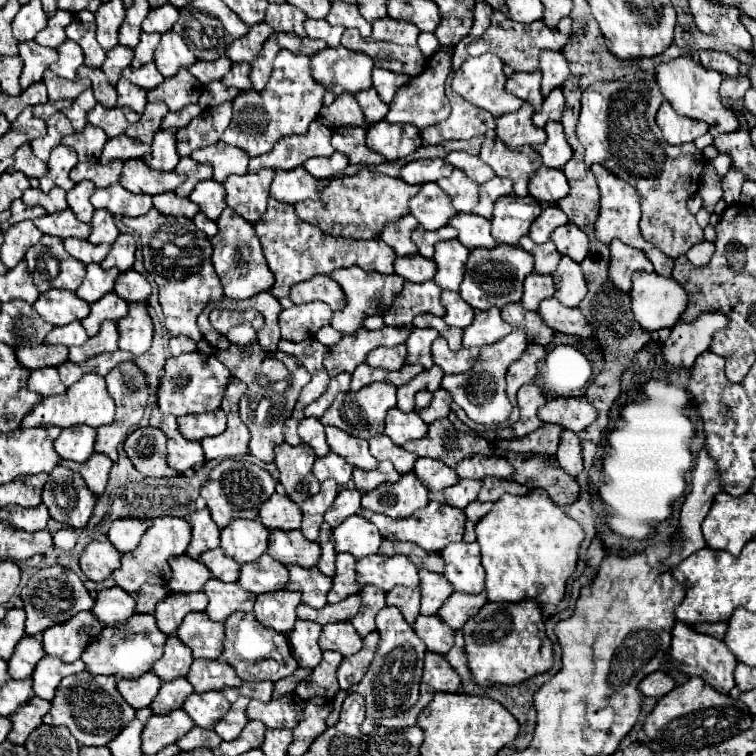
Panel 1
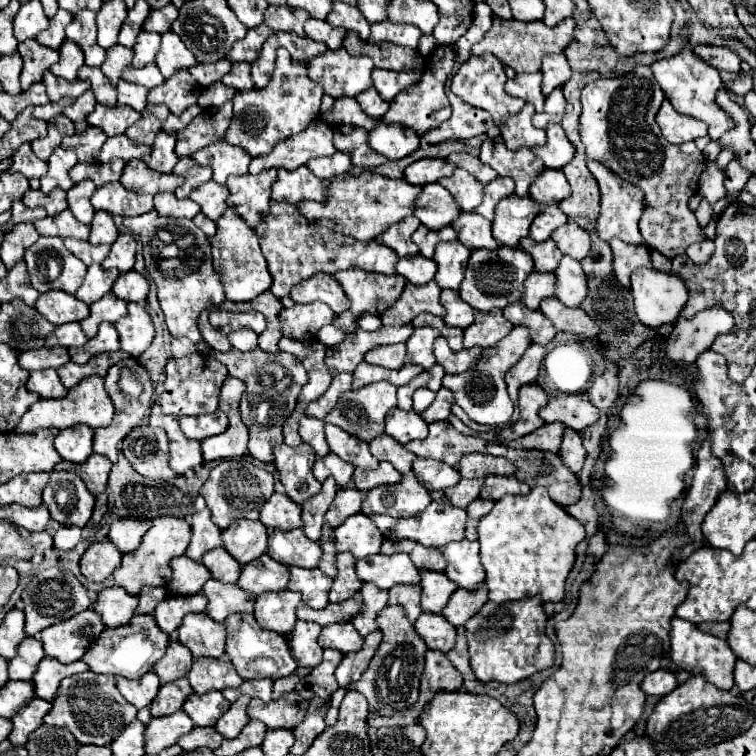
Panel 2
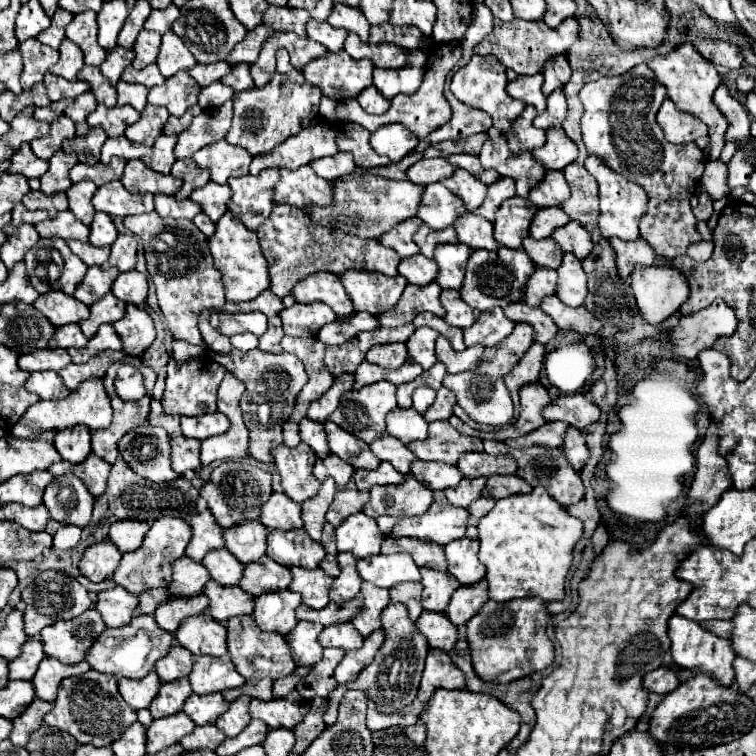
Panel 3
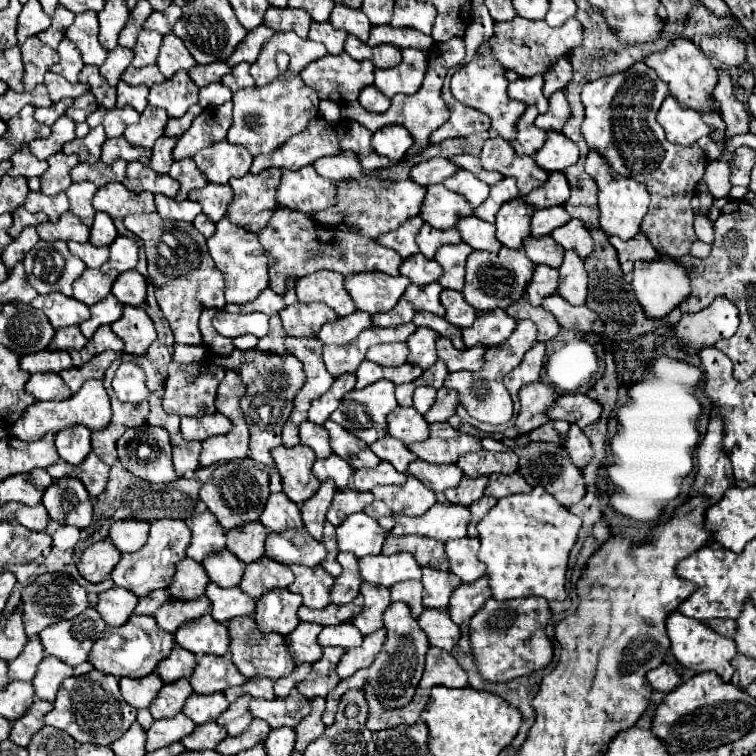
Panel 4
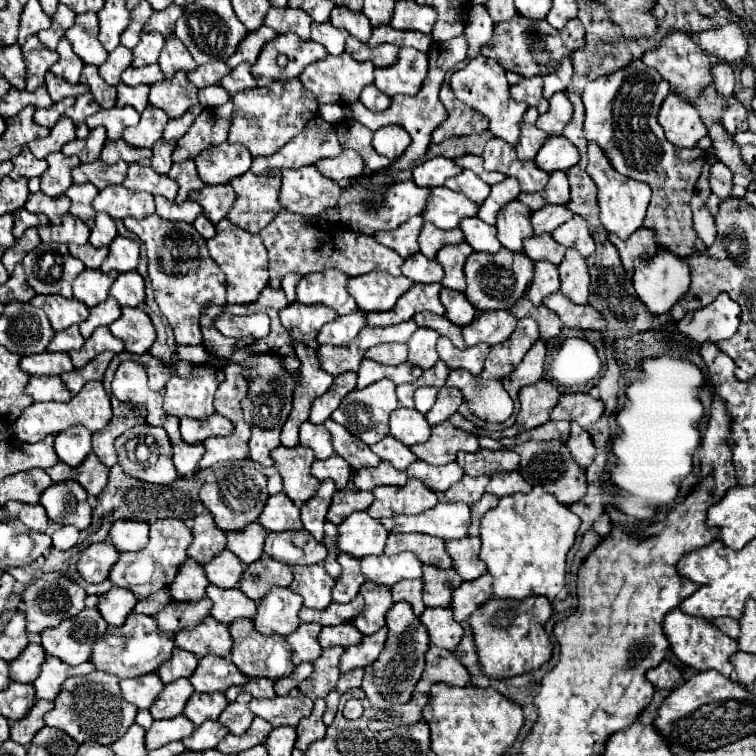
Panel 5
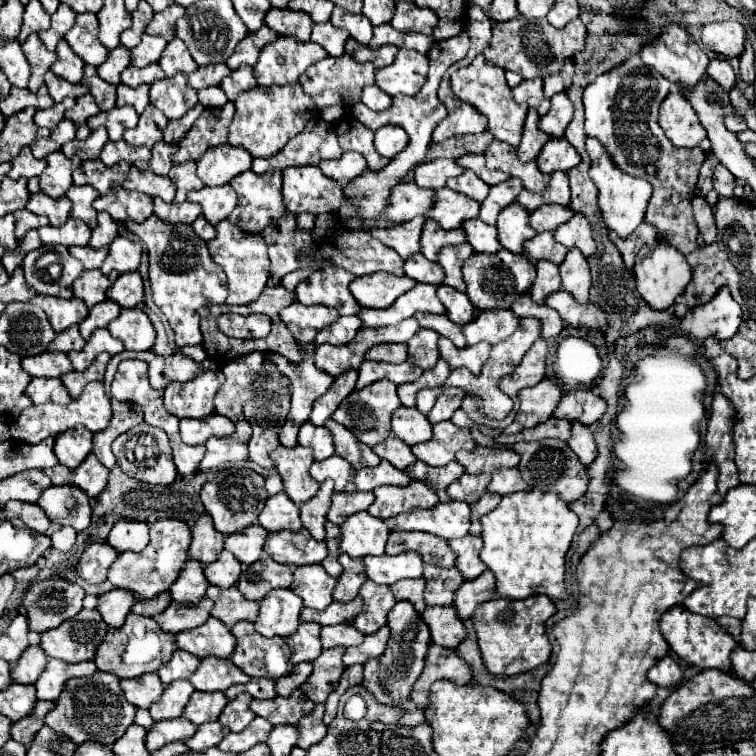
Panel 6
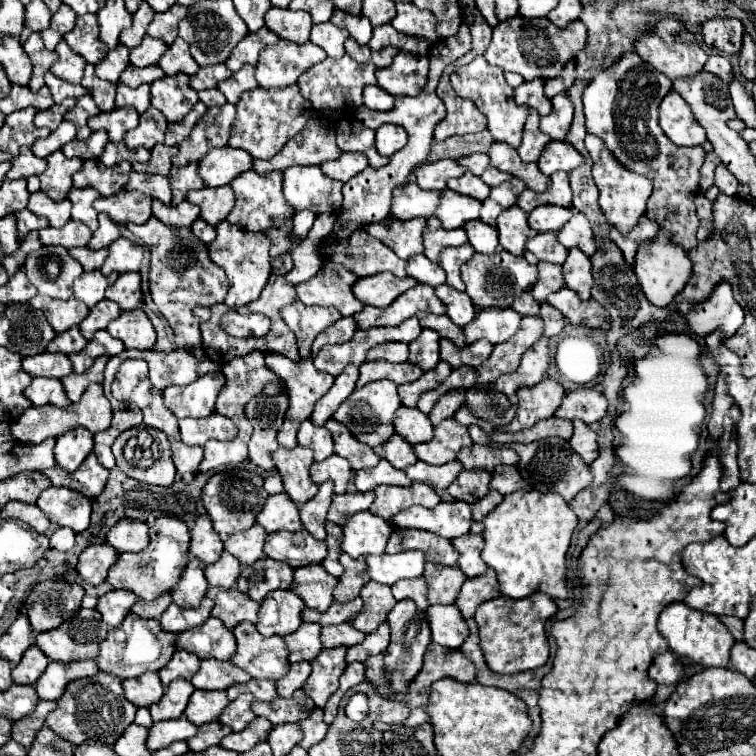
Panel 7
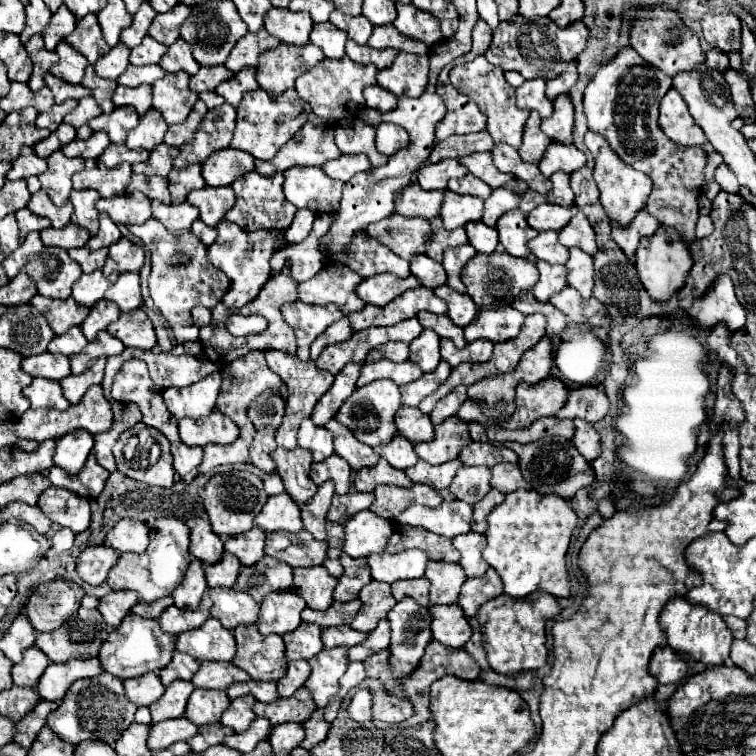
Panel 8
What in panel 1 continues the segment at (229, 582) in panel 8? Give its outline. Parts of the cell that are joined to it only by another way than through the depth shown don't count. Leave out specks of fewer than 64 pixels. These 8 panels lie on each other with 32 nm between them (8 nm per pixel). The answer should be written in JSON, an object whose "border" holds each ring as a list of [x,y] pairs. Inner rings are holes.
{"border":[[[212,548],[200,556],[200,560],[210,568],[210,572],[222,582],[236,582],[240,576],[240,564],[228,556],[220,548]]]}

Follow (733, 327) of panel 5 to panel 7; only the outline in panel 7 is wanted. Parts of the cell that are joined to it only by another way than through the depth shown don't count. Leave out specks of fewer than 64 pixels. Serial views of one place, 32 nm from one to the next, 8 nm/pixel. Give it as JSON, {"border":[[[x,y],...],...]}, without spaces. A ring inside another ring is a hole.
{"border":[[[728,282],[718,284],[706,302],[694,304],[686,314],[688,332],[698,338],[706,338],[712,332],[724,332],[724,338],[730,338],[736,334],[742,322],[744,310],[734,300]]]}

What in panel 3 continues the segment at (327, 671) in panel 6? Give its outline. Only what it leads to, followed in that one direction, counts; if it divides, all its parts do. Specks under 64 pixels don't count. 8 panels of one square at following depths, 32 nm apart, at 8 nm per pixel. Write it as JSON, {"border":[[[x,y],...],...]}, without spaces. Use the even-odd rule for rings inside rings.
{"border":[[[324,648],[324,658],[310,670],[310,674],[296,684],[298,694],[304,700],[312,700],[316,696],[328,698],[328,694],[338,686],[334,678],[334,668],[342,660],[344,652],[340,648]]]}

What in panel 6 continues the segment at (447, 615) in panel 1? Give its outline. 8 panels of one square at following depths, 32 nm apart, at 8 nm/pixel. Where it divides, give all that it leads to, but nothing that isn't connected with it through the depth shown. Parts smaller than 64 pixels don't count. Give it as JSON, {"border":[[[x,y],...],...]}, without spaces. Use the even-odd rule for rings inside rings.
{"border":[[[486,570],[476,580],[466,580],[460,590],[454,594],[454,608],[460,620],[468,620],[478,604],[488,602],[496,596],[494,592],[494,576]]]}

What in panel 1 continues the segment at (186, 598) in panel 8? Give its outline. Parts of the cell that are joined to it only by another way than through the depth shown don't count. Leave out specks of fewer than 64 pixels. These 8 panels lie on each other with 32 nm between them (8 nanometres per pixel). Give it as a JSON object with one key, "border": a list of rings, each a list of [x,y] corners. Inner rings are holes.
{"border":[[[186,554],[172,558],[170,568],[172,568],[172,578],[168,586],[172,592],[186,592],[186,594],[200,592],[208,582],[208,578],[212,578],[206,564],[202,564],[200,560],[192,560]]]}

